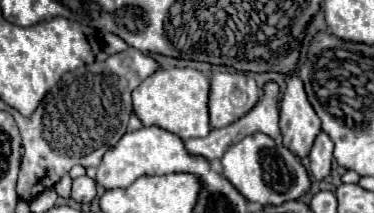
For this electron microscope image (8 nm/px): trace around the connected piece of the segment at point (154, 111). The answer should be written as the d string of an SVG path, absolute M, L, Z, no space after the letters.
M169 67L157 70L145 78L133 90L133 112L139 116L143 126L165 128L179 138L203 138L209 134L209 78L199 70L185 67Z

